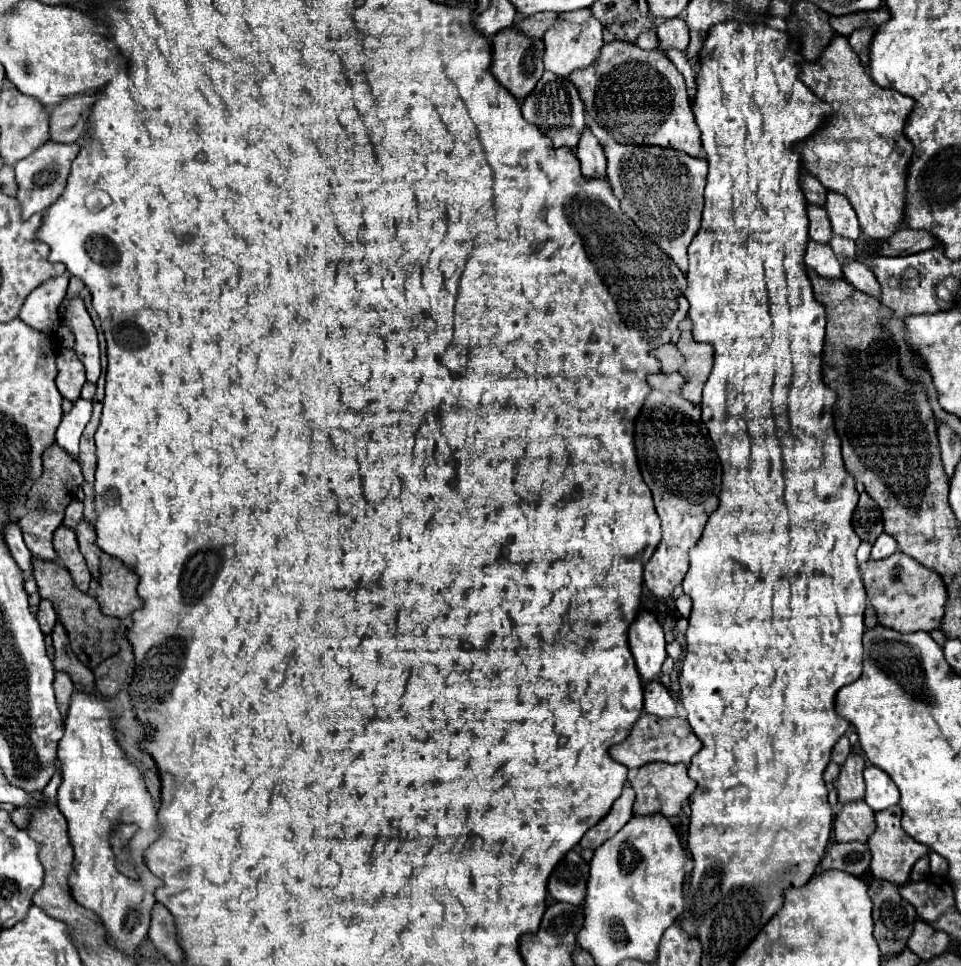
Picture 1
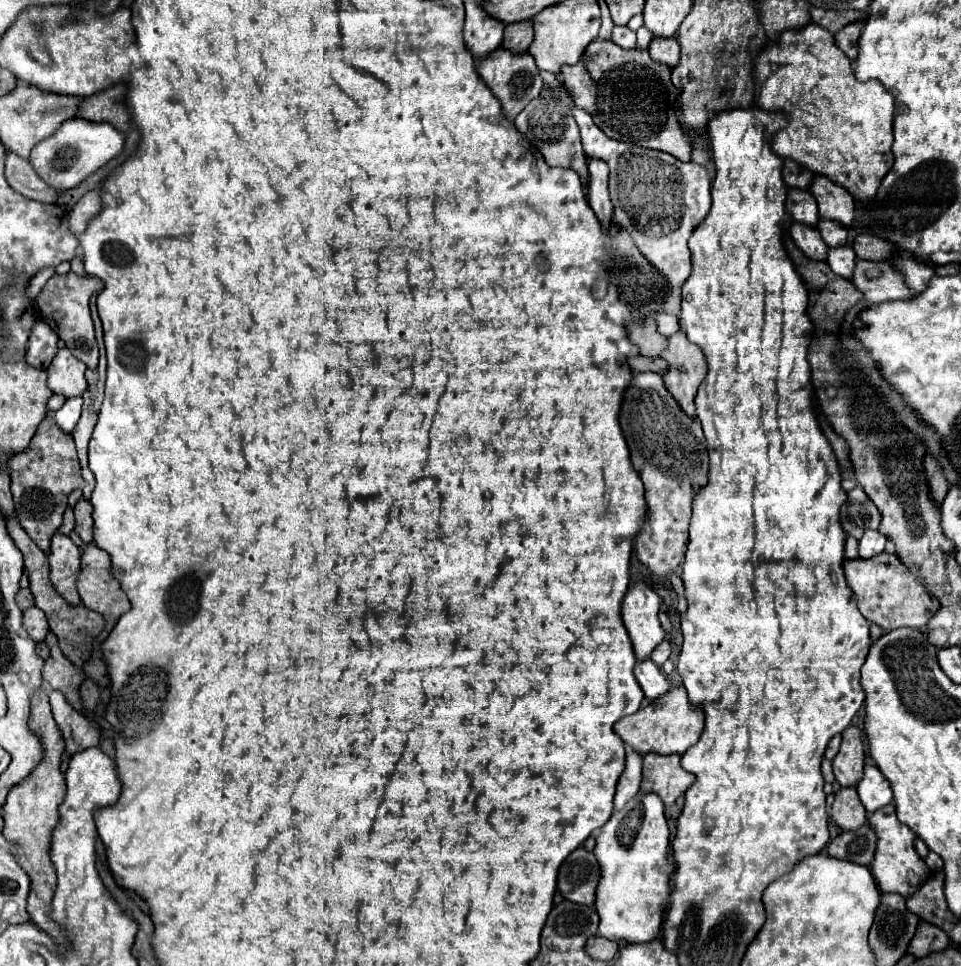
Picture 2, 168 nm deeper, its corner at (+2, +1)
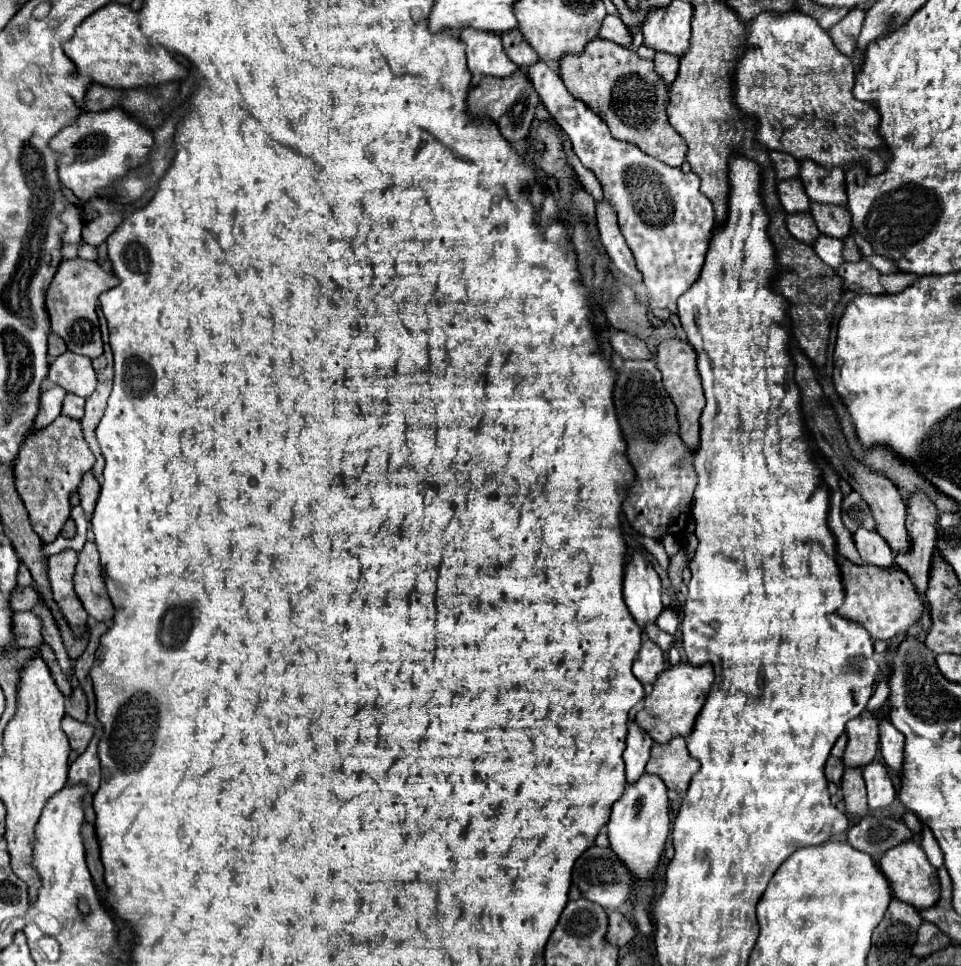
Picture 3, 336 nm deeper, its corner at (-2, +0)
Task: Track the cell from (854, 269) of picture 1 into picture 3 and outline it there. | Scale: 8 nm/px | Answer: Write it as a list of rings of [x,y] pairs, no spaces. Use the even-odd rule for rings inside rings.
[[[820,234],[816,238],[816,244],[814,244],[814,250],[816,254],[832,268],[838,268],[844,260],[842,260],[842,240],[832,240],[830,236],[824,236]]]

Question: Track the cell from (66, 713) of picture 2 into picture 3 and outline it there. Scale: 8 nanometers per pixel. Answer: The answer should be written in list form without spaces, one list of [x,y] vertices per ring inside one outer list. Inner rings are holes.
[[[64,716],[62,730],[70,738],[70,756],[68,756],[68,760],[74,762],[86,750],[88,742],[90,742],[90,738],[94,734],[94,728],[90,724],[86,724],[86,722],[78,722],[78,720],[70,718],[70,716]]]

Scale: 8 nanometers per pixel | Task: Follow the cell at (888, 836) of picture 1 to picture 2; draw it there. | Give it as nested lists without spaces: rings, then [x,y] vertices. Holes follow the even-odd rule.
[[[890,803],[888,807],[882,807],[878,811],[874,811],[870,817],[870,827],[876,831],[878,843],[876,843],[876,855],[874,861],[870,865],[870,871],[880,887],[882,893],[900,893],[904,897],[910,897],[912,893],[916,893],[920,889],[920,885],[924,883],[924,879],[928,879],[928,867],[926,863],[918,857],[916,849],[914,849],[914,839],[916,835],[896,819],[896,811],[894,805]]]

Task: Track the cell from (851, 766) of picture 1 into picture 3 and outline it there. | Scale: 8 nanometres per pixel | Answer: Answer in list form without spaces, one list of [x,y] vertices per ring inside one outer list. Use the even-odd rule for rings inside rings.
[[[864,710],[858,718],[850,720],[846,724],[848,732],[848,746],[844,752],[844,764],[848,768],[856,766],[866,766],[868,762],[874,760],[876,750],[878,750],[878,720],[886,718],[884,710],[872,714]]]

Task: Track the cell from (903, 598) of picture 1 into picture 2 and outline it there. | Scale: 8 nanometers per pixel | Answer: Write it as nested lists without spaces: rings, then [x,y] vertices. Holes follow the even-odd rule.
[[[880,553],[872,559],[852,559],[844,563],[844,573],[850,589],[854,591],[854,597],[858,601],[860,613],[880,625],[884,631],[892,631],[898,627],[914,627],[920,629],[928,623],[928,619],[938,611],[938,603],[928,591],[924,591],[924,583],[920,583],[920,577],[914,575],[904,567],[898,555],[894,553]]]

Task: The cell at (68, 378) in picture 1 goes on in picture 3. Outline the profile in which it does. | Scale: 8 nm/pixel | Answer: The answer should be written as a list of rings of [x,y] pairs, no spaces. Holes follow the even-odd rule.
[[[64,352],[52,360],[48,380],[62,386],[66,392],[78,394],[82,398],[88,398],[98,384],[92,360],[72,352]]]

